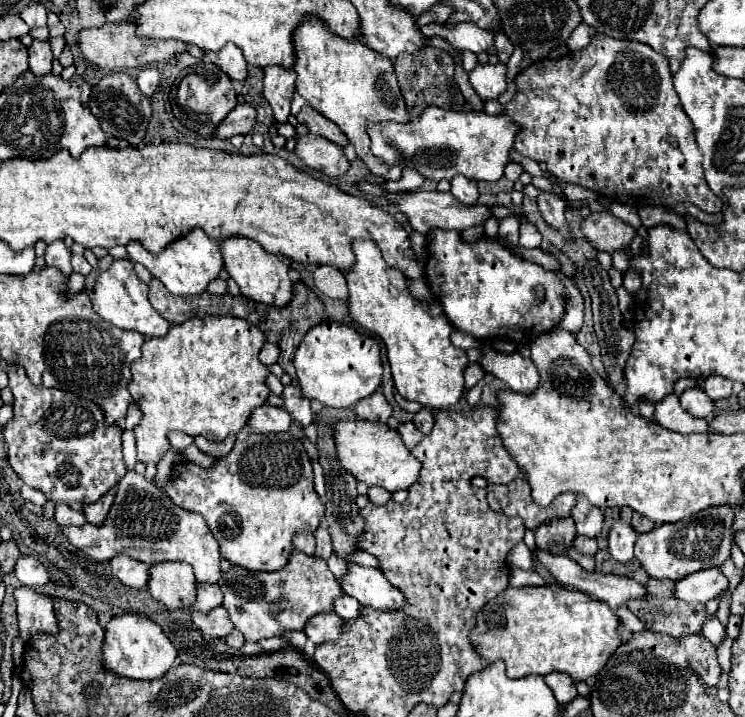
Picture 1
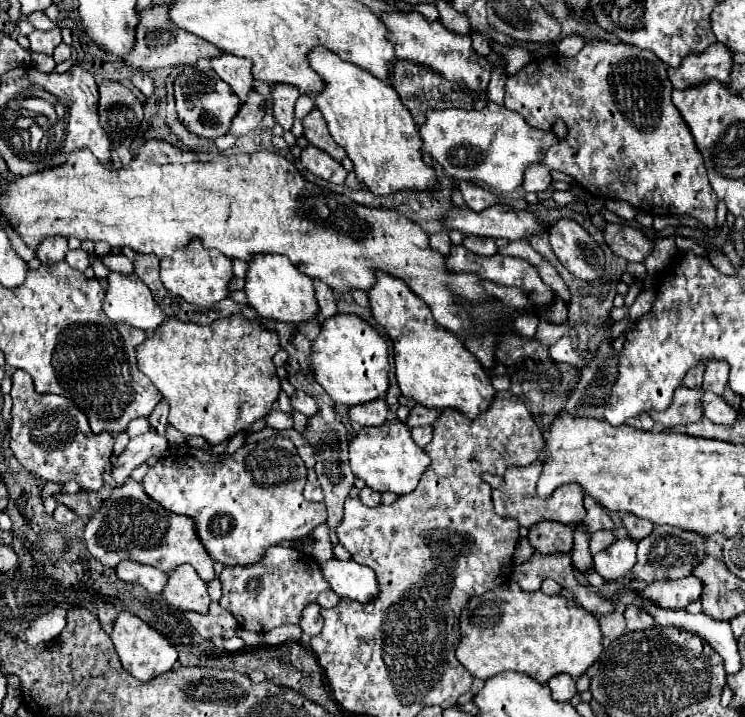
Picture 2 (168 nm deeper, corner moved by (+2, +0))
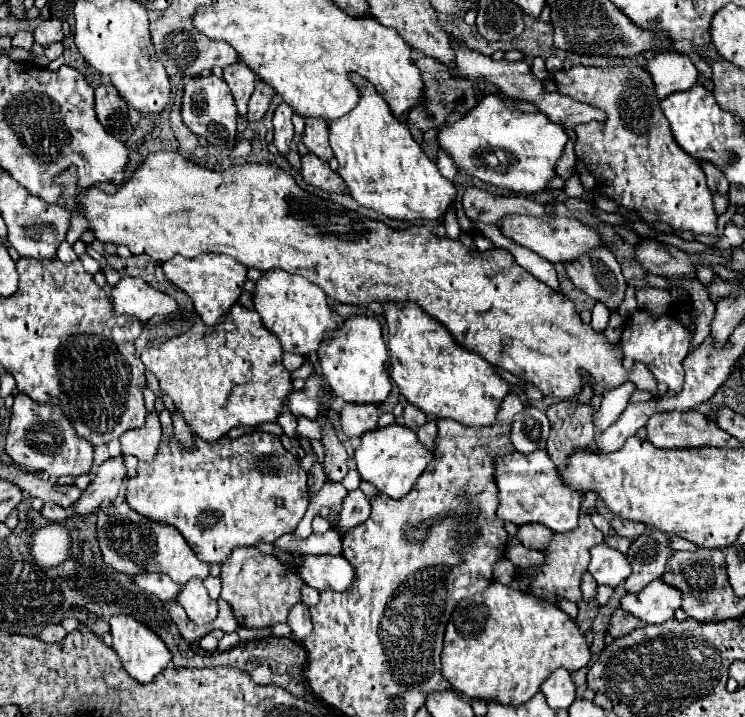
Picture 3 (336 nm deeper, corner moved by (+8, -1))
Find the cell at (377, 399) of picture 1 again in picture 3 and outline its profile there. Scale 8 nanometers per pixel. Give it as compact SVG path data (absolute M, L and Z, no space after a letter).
M343 404L341 428L347 436L361 436L363 432L375 430L379 418L379 406L375 404Z

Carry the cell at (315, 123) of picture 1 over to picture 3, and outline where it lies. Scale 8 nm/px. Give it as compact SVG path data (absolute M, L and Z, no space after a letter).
M308 117L305 119L305 129L301 142L309 148L309 152L317 154L321 160L329 160L333 156L333 150L329 146L329 128L325 120Z

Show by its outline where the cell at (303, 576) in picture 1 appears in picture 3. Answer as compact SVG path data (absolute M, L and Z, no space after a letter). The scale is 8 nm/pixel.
M235 548L231 558L221 566L221 598L231 606L235 620L245 628L269 628L287 622L289 608L301 602L301 588L305 580L297 568L281 564L275 556L263 554L259 548Z

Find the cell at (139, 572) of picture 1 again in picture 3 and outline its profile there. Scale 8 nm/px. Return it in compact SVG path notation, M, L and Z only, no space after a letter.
M143 574L143 576L131 576L131 580L145 592L155 594L159 600L175 600L179 592L179 584L175 584L171 578L163 574Z

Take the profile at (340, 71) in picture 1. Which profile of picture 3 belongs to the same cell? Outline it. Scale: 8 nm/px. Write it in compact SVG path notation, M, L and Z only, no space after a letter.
M351 74L359 88L359 104L339 120L327 120L329 144L339 160L339 174L349 186L349 194L361 206L373 208L397 220L435 220L445 214L455 200L455 186L445 180L439 168L425 156L409 132L409 126L395 120L387 102L361 76Z

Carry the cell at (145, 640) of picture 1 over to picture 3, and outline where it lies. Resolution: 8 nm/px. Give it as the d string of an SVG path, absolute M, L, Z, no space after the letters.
M113 616L111 618L111 634L113 634L113 650L117 652L117 656L121 658L123 668L129 672L129 676L133 676L137 682L147 684L151 682L161 670L165 670L171 662L171 652L169 648L163 644L163 640L153 634L147 626L143 626L141 622L137 622L131 616Z

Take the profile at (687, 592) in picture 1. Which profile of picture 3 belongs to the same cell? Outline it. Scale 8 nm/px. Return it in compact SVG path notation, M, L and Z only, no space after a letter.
M655 580L643 588L643 592L625 594L621 598L621 608L647 624L663 624L675 616L675 610L681 608L681 602L683 596L677 588L671 588L663 580Z

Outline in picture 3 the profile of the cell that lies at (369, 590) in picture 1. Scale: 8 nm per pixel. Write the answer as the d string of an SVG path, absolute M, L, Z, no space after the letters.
M303 556L299 574L319 592L347 592L355 584L355 570L343 556Z

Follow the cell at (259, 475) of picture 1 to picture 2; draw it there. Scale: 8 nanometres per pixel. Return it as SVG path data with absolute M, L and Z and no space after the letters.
M275 439L275 445L249 445L229 457L219 457L213 463L199 461L187 453L169 453L161 457L155 467L149 467L143 477L143 489L163 509L195 521L197 535L213 561L223 565L249 565L261 559L265 547L303 539L311 529L327 521L325 503L311 503L303 497L305 481L307 469L297 455L295 445L289 439Z

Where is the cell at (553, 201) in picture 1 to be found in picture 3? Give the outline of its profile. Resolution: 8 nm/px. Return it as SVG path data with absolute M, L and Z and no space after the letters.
M599 248L599 252L589 252L587 256L579 256L577 264L563 264L567 278L573 282L575 288L579 288L581 292L585 292L587 296L603 302L609 310L619 308L623 294L625 294L625 278L621 274L621 266L615 260L615 256L609 252L609 248Z

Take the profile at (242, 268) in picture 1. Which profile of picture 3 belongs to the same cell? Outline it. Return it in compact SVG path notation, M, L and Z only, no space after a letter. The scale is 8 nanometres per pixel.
M279 270L263 272L255 282L253 304L265 328L279 336L285 352L309 356L319 348L323 334L337 328L337 322L331 316L331 308L327 306L327 294L309 280L303 280L303 276L291 276L289 272Z

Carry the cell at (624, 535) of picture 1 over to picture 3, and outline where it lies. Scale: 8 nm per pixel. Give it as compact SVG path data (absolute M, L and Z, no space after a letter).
M597 544L591 548L589 572L593 574L597 584L607 584L615 588L631 574L631 566L627 562L627 556L619 550L607 544Z

